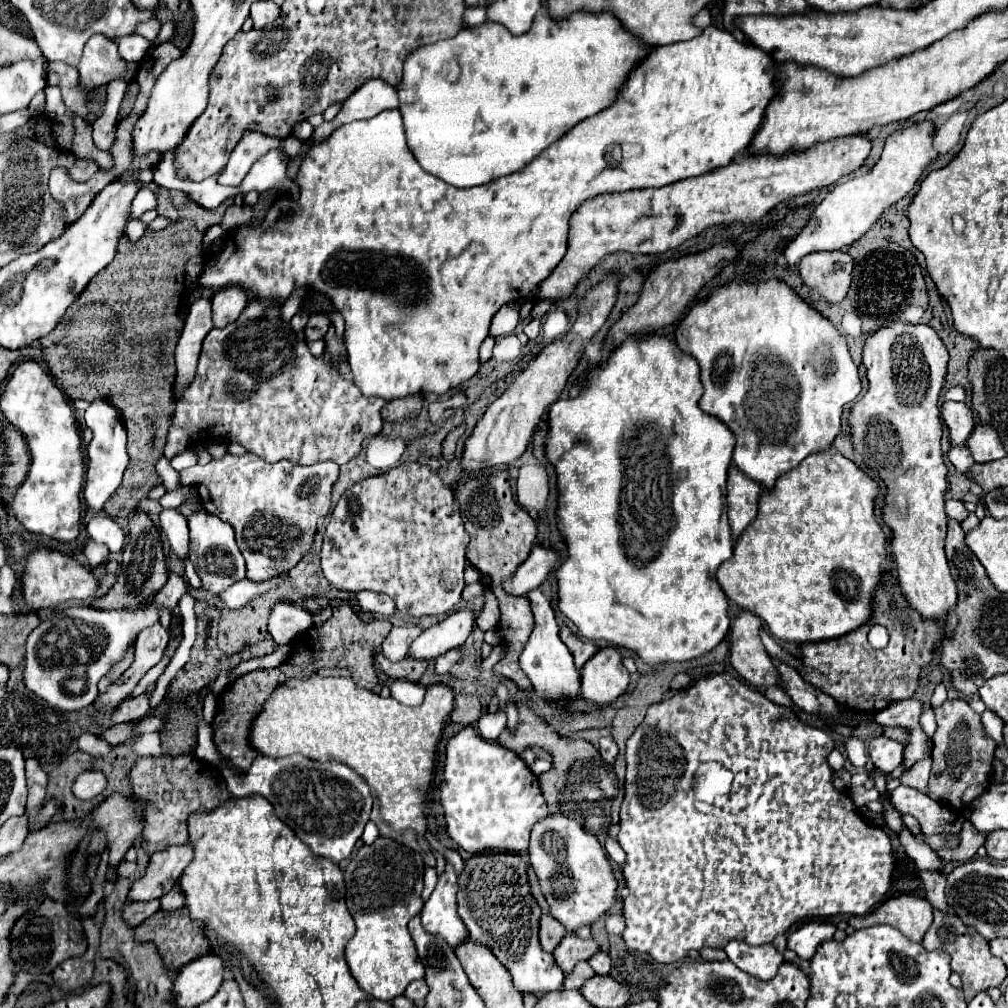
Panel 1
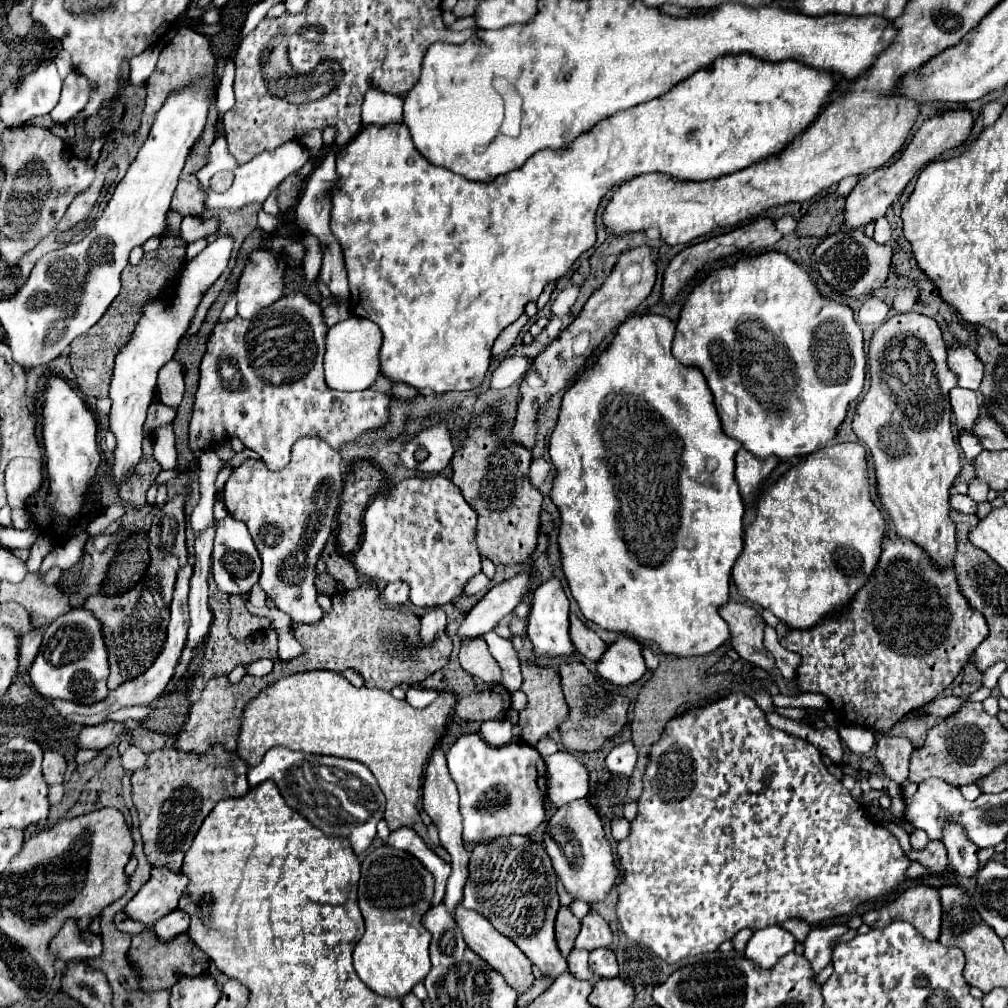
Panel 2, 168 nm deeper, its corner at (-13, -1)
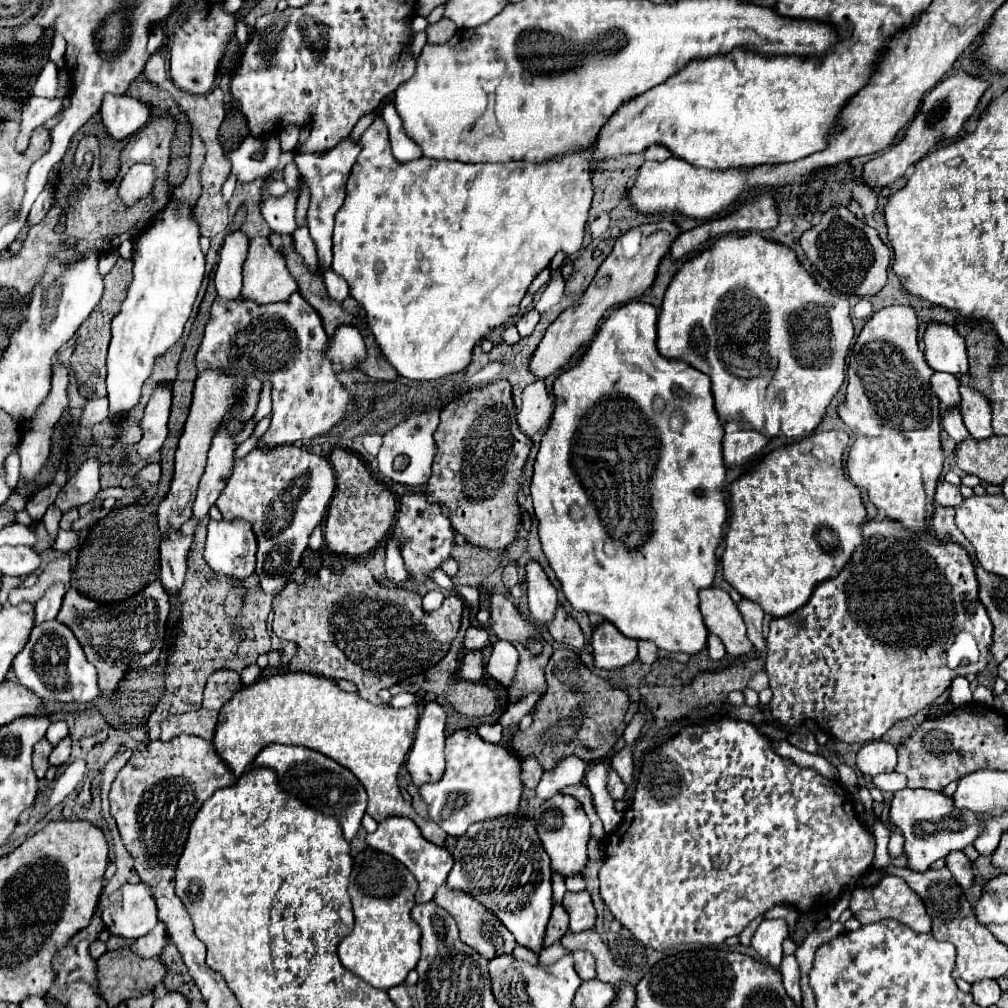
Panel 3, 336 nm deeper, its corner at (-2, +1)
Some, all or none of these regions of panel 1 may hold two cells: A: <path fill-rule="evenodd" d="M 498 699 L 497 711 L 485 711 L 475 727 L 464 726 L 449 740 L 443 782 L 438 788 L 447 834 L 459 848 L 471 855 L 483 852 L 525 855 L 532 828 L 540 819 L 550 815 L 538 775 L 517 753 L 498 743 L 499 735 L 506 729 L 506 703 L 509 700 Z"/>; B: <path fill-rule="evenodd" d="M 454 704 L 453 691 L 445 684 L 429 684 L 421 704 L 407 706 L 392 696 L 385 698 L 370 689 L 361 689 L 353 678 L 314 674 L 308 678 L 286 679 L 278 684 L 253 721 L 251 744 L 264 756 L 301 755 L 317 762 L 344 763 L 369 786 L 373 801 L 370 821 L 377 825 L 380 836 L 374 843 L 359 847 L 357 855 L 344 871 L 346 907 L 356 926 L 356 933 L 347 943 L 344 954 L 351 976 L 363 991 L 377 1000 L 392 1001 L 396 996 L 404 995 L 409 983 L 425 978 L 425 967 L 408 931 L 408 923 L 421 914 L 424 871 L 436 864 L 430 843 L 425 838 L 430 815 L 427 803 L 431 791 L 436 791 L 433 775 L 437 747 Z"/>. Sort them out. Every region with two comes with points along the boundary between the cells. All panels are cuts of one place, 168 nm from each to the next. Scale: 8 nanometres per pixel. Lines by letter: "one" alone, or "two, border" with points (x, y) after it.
A: two, border (475, 727), (486, 740), (497, 742)
B: two, border (380, 836), (392, 837), (413, 848), (421, 856), (426, 867)

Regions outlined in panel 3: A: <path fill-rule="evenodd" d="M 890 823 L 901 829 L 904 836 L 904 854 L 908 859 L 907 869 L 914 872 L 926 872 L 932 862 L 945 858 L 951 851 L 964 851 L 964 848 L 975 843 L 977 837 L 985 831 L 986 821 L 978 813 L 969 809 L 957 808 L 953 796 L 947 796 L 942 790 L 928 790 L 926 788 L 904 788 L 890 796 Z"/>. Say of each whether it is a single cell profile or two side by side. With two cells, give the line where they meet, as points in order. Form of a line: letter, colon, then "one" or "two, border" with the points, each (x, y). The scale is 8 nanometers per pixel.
A: one

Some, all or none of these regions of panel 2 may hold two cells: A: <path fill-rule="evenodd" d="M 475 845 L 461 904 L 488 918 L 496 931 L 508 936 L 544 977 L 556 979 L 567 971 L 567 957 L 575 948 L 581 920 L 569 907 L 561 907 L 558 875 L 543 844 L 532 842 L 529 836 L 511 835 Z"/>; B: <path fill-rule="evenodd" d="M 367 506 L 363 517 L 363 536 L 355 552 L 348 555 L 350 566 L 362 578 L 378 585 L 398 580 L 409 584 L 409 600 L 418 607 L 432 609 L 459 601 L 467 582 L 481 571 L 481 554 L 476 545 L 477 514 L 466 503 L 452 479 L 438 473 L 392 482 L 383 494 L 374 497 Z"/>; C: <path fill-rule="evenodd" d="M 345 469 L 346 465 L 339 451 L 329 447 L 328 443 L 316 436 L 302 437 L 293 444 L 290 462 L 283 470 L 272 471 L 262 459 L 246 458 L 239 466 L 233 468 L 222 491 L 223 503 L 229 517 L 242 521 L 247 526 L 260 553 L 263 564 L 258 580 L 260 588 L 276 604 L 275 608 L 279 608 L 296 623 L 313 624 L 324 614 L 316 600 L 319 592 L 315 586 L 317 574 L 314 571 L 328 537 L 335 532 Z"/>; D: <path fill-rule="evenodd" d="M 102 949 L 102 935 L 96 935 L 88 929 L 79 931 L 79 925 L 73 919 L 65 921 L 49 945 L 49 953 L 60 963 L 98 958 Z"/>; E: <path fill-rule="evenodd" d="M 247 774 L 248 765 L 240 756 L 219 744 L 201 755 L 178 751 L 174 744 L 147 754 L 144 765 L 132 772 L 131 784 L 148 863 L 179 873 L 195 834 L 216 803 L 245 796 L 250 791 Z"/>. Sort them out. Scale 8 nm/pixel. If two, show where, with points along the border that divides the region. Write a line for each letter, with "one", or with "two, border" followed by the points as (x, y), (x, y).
A: two, border (561, 907), (557, 911), (554, 921), (554, 938), (559, 951), (566, 957)
B: one
C: one
D: one
E: one

